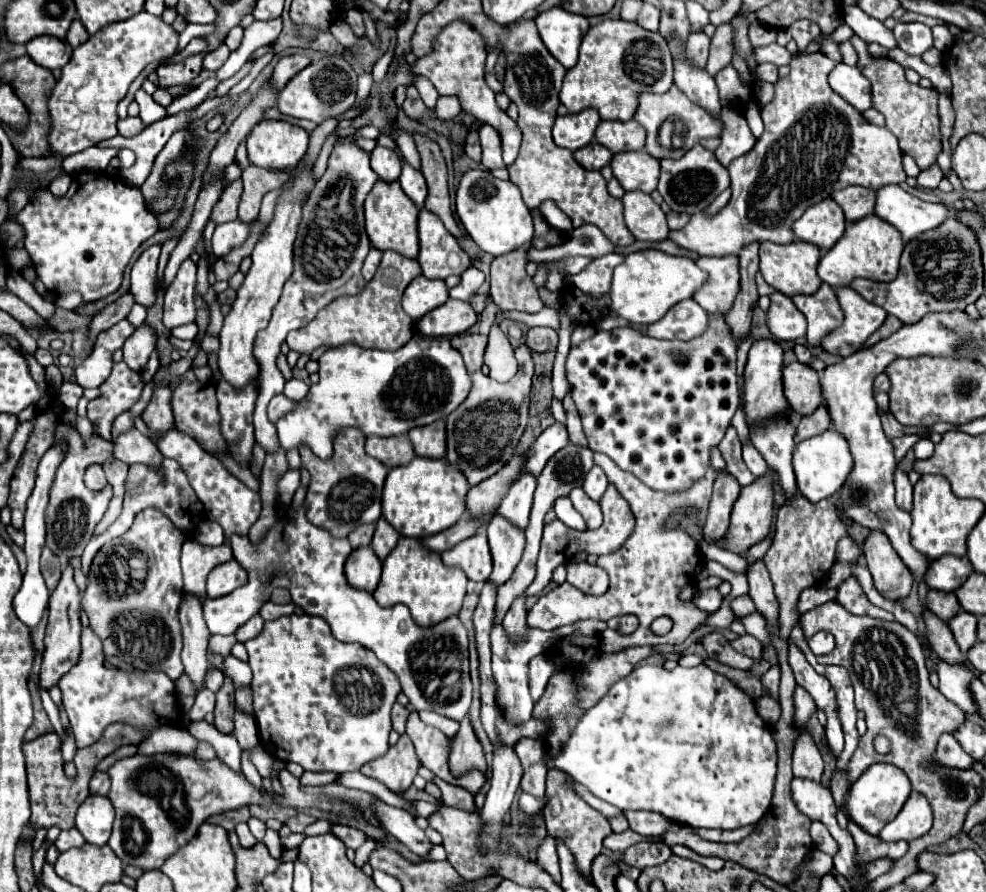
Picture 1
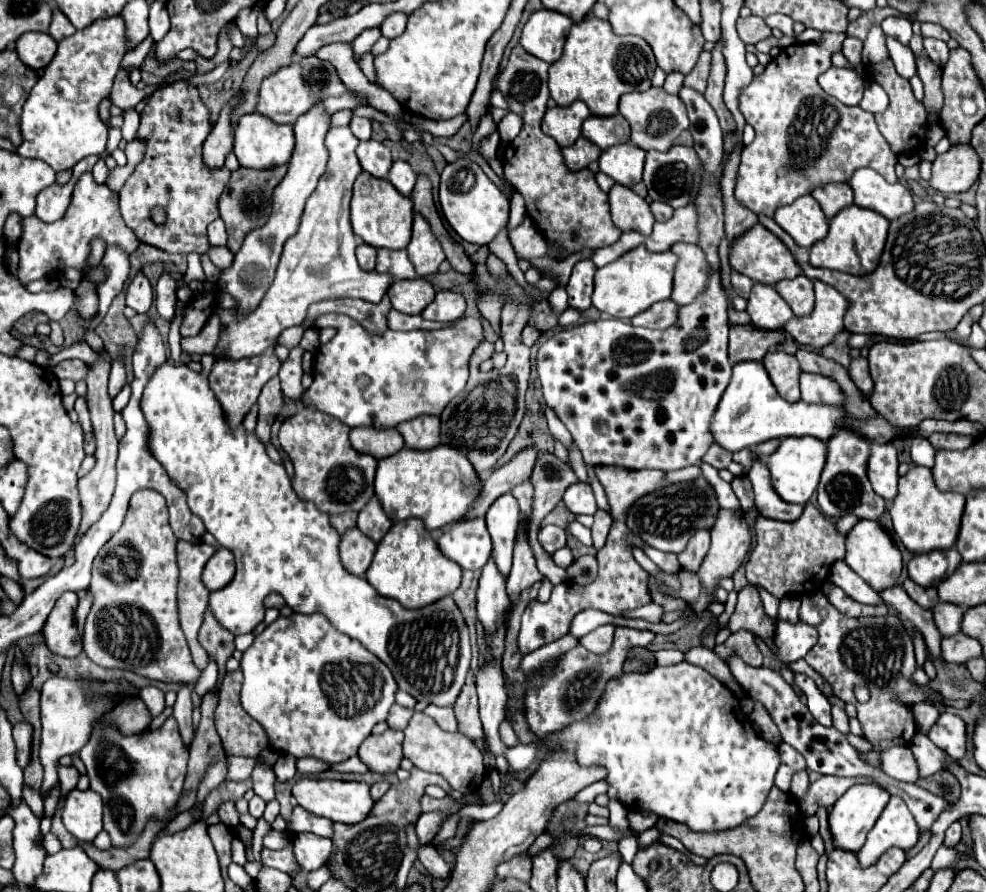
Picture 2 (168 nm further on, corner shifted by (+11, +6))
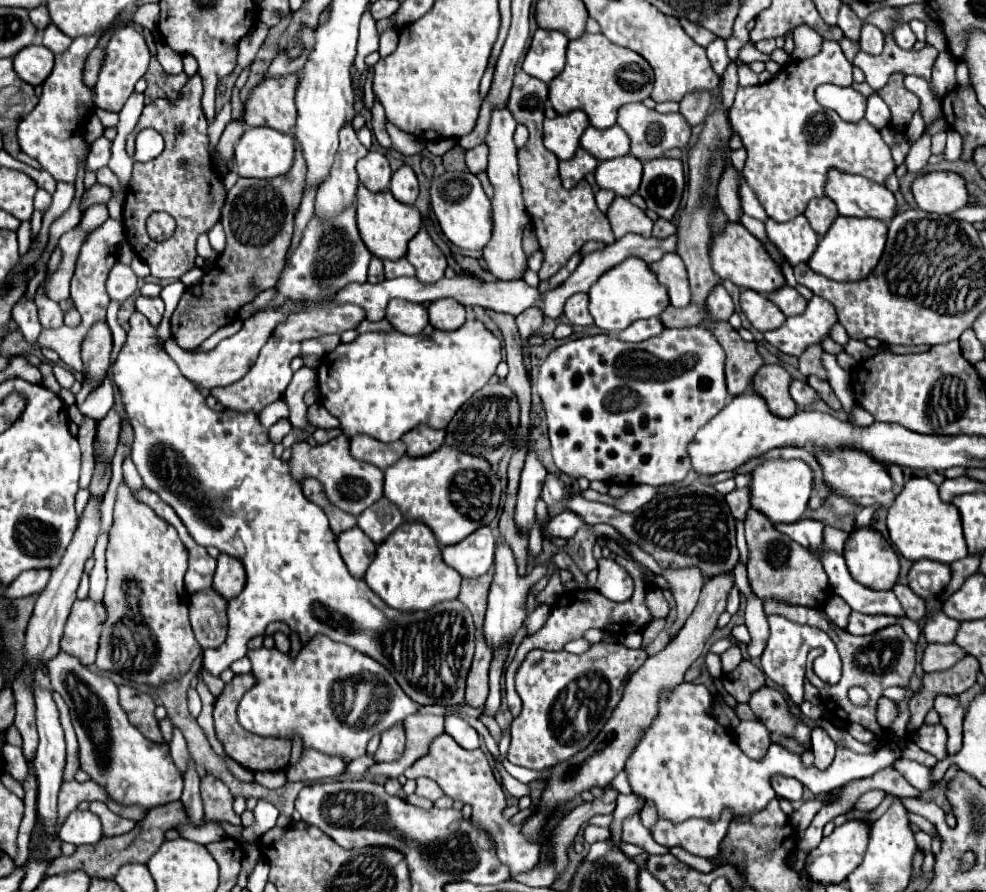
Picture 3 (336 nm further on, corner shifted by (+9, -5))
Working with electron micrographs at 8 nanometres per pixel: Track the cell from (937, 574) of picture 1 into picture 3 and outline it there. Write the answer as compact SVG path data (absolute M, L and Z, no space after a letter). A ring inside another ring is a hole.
M918 560L908 572L908 586L912 592L920 598L932 598L940 596L946 590L946 584L950 584L950 566L934 560Z

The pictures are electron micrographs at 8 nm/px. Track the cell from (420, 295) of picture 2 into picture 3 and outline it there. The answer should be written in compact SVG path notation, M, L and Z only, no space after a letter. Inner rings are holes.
M390 300L386 318L402 334L420 334L428 326L428 308L408 300Z

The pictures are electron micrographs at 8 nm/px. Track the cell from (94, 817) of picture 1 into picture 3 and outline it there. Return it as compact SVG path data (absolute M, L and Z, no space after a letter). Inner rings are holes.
M76 808L74 812L70 812L66 822L62 824L58 836L62 842L70 842L74 846L98 844L98 840L102 838L100 818L96 814L92 814L90 810Z

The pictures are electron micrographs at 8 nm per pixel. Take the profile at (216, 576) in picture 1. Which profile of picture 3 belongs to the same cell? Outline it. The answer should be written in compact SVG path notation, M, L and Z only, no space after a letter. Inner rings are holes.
M220 554L212 588L216 592L222 592L222 596L226 596L226 600L232 600L234 596L238 596L242 592L244 584L246 584L246 574L244 574L242 562L228 554Z

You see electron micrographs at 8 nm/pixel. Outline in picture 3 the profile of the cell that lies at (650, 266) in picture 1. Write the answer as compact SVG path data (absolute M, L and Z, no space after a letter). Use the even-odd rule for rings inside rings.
M628 258L616 268L610 268L610 272L604 272L600 280L590 288L588 296L590 296L590 314L596 326L610 334L628 328L638 318L660 316L670 304L666 288L658 282L650 266L644 260L636 258Z

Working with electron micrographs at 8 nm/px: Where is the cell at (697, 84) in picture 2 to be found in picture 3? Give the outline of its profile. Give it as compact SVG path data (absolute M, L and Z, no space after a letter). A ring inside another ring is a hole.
M708 90L708 92L690 92L680 100L680 114L686 116L686 120L692 126L696 126L696 124L704 122L704 118L708 116L710 100L712 100L712 90Z

